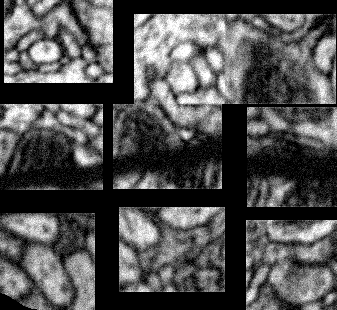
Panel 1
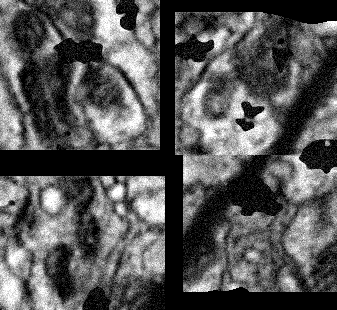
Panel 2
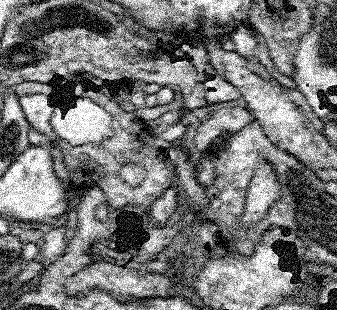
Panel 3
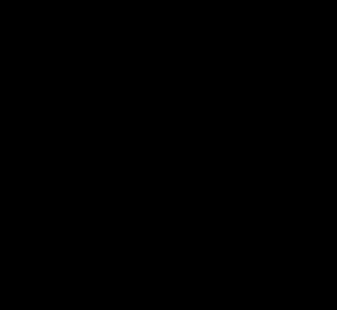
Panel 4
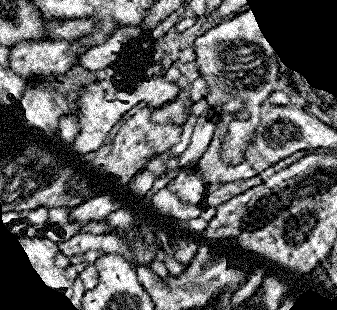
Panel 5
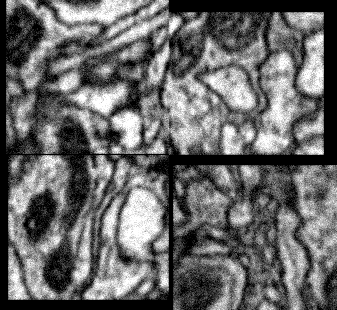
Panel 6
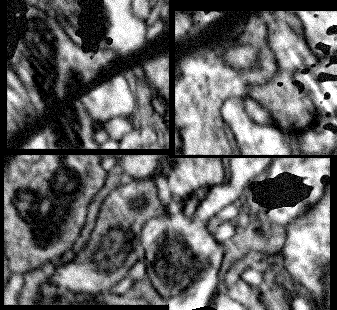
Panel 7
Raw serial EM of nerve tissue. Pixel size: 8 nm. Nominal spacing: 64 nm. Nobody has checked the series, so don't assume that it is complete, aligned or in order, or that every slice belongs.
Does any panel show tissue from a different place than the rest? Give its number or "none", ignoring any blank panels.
1

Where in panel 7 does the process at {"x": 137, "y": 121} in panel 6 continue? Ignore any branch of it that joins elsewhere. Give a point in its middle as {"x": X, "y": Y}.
{"x": 118, "y": 126}

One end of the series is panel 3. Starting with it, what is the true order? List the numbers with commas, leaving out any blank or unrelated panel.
3, 6, 5, 7, 2

